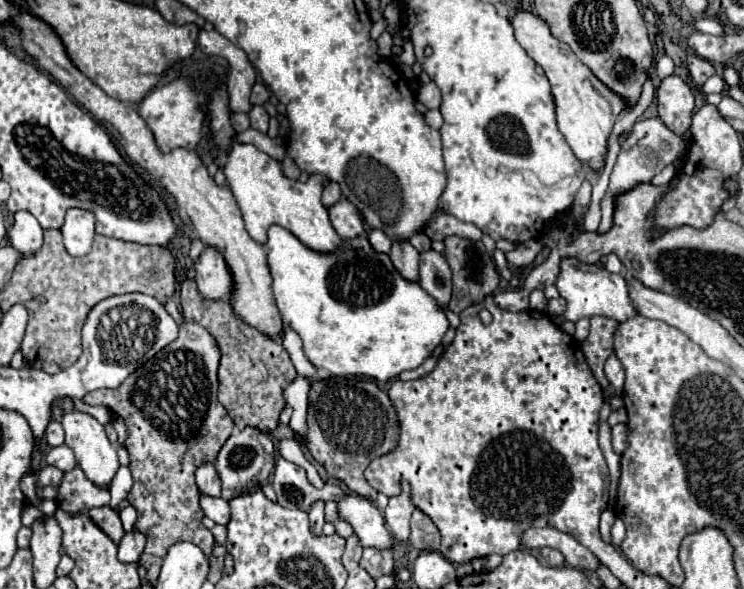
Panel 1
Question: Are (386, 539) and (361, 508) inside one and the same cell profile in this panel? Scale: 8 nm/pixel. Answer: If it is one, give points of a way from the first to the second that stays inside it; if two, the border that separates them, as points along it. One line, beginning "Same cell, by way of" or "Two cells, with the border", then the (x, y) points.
Same cell, by way of (376, 521)

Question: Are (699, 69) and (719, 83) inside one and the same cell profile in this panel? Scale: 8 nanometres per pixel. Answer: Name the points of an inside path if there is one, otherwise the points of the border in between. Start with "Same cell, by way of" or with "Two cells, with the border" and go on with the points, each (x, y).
Two cells, with the border (698, 89), (701, 86), (703, 86), (703, 84), (711, 76), (713, 76), (713, 74), (716, 74), (718, 71)

